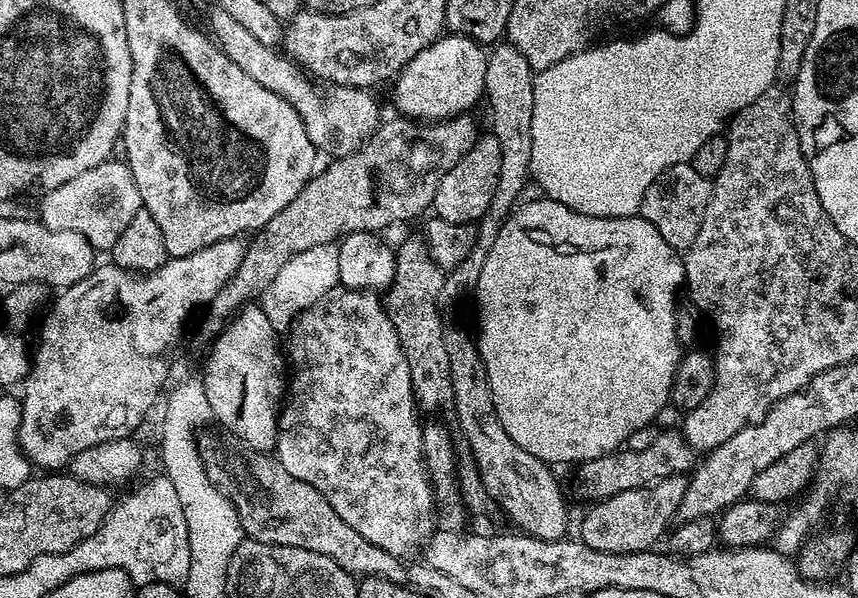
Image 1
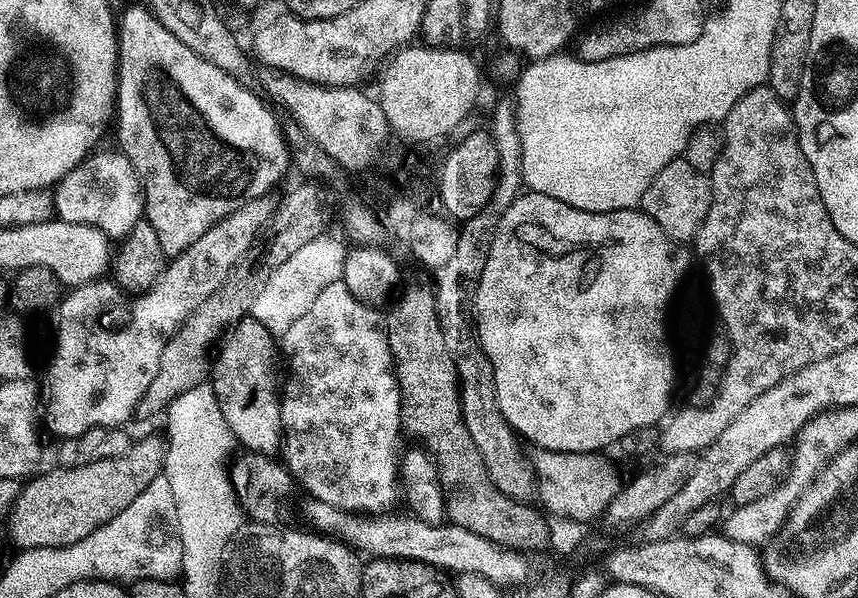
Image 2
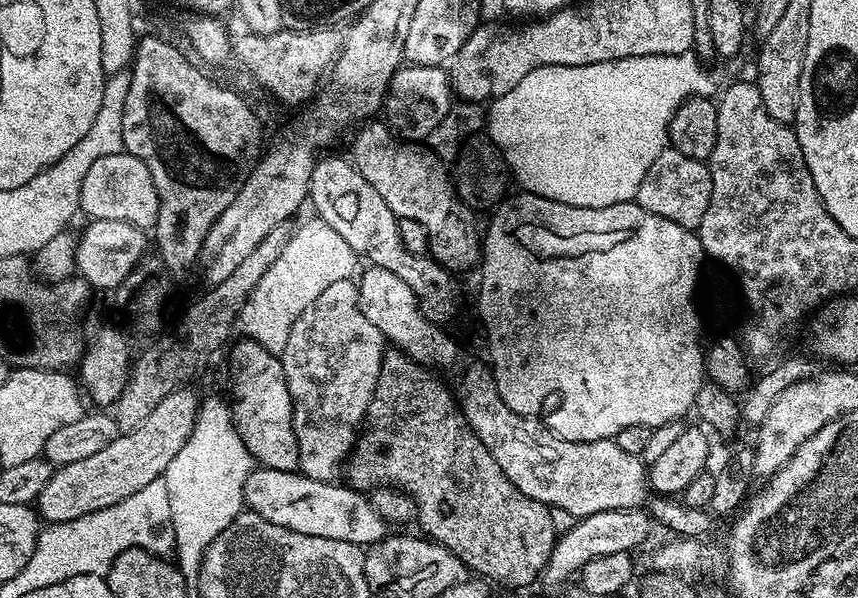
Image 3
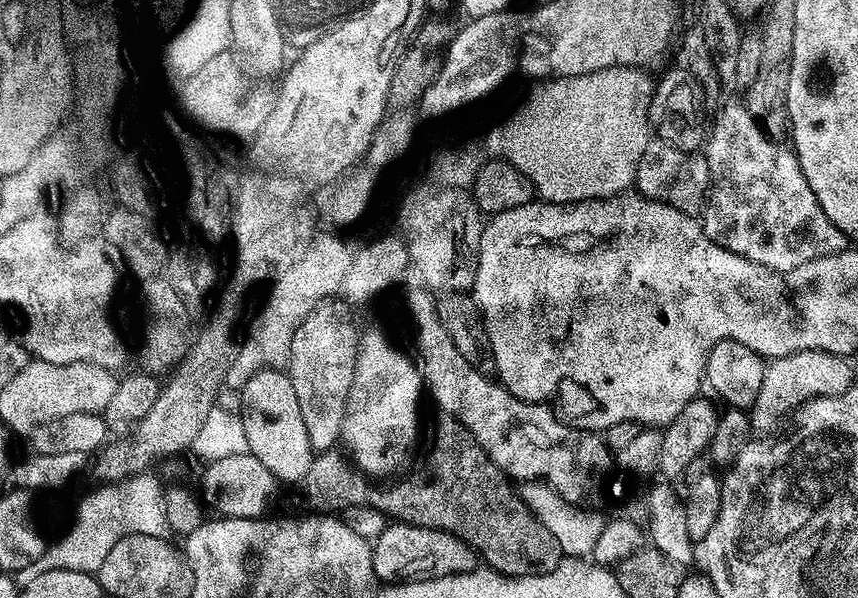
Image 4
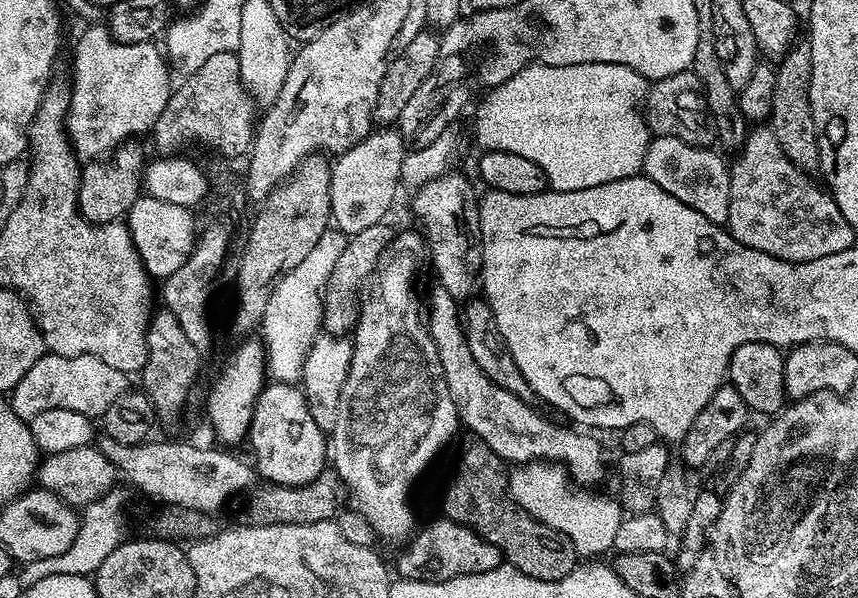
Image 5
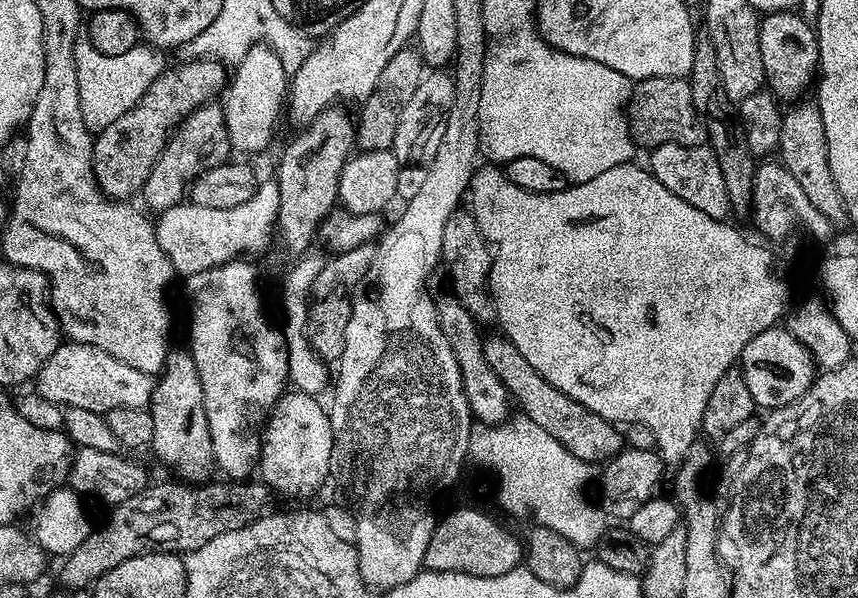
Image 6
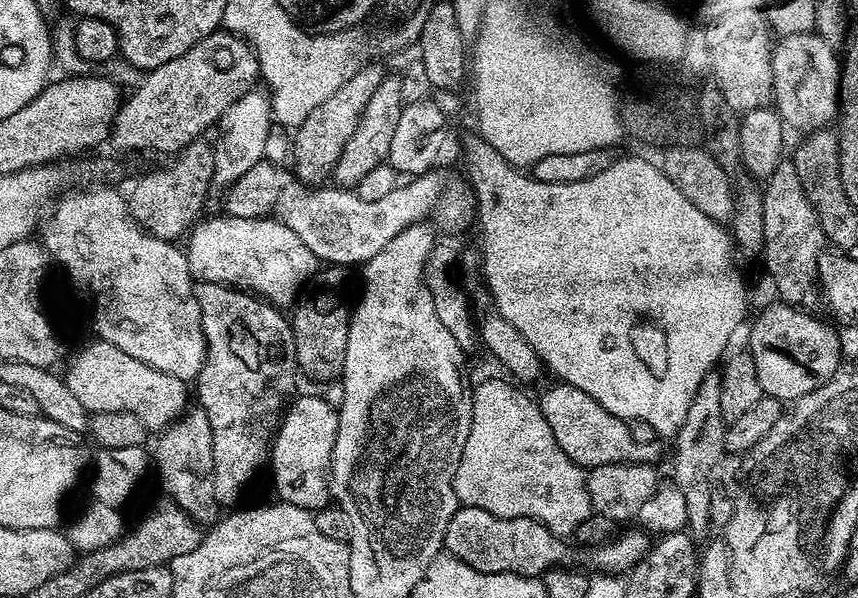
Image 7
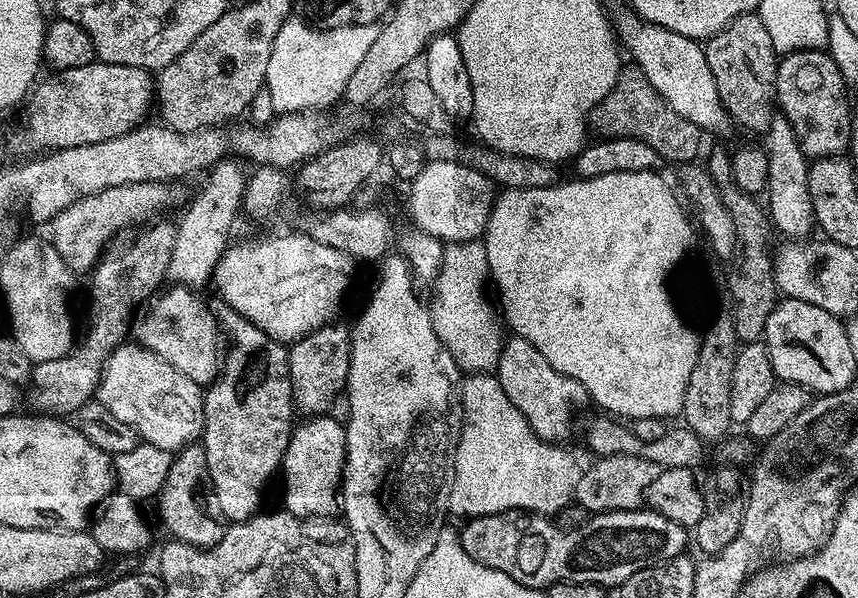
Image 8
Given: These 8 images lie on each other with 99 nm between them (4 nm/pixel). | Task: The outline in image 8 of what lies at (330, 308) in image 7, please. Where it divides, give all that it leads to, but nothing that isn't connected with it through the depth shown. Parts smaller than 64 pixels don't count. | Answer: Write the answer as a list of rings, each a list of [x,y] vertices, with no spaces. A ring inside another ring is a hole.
[[[340,322],[324,324],[318,330],[306,334],[300,340],[295,341],[288,348],[288,365],[290,366],[290,382],[292,383],[292,398],[297,409],[300,408],[309,417],[327,413],[334,397],[345,391],[348,382],[348,370],[350,368],[350,354],[352,342],[347,327],[343,328]]]

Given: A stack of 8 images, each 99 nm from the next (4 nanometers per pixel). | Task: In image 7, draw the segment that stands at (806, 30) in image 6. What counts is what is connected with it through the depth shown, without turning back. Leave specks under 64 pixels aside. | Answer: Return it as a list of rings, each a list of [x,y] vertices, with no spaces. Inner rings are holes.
[[[815,31],[783,33],[772,45],[771,73],[773,75],[773,107],[789,129],[800,130],[802,134],[827,129],[839,115],[840,70],[842,64],[837,51]]]

